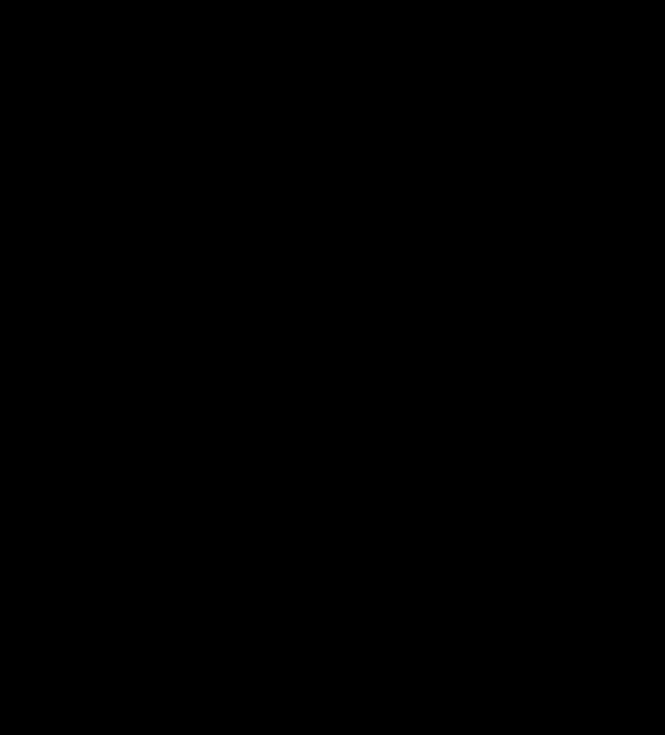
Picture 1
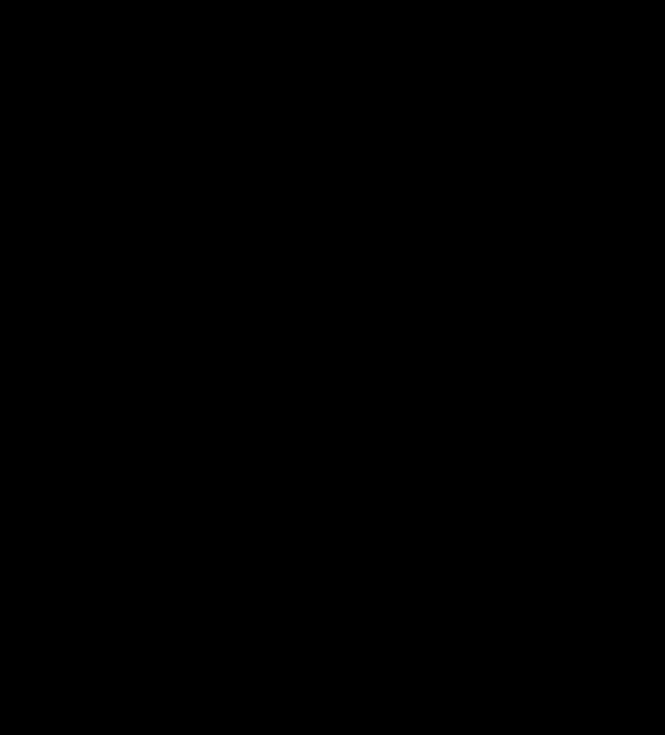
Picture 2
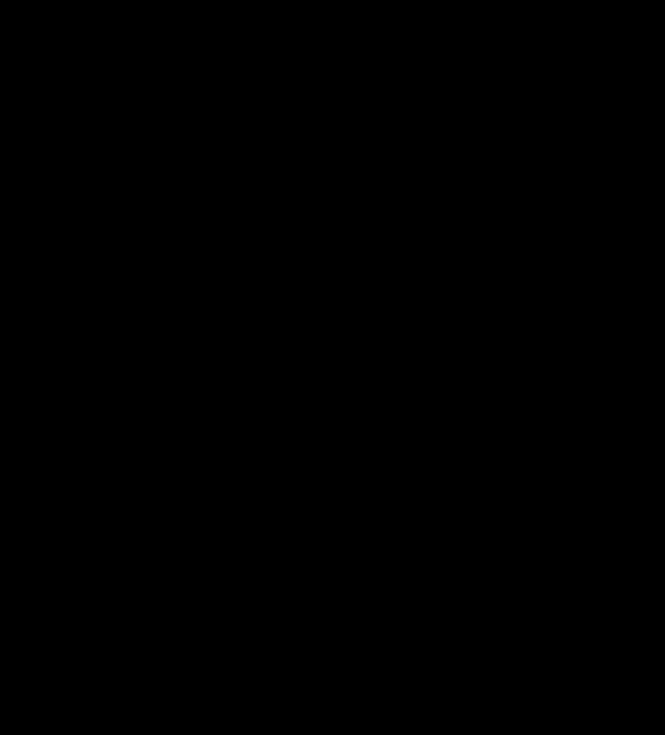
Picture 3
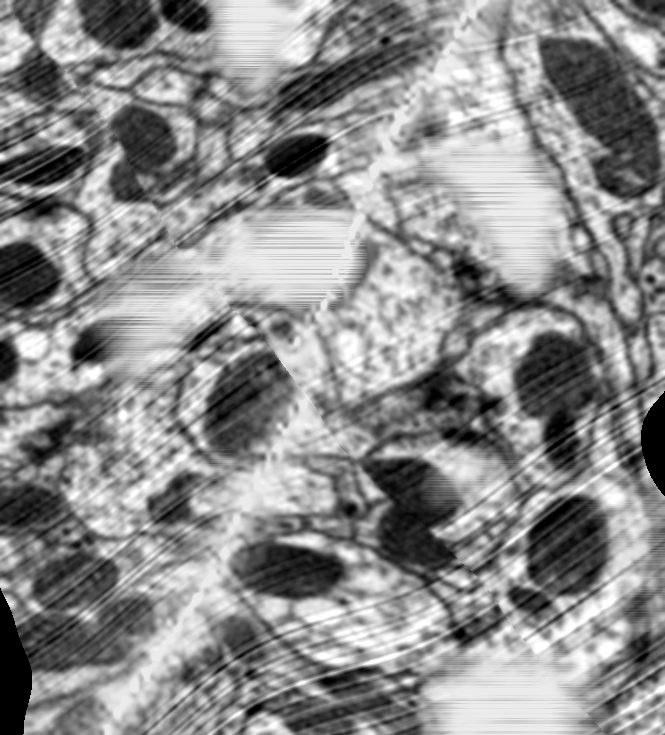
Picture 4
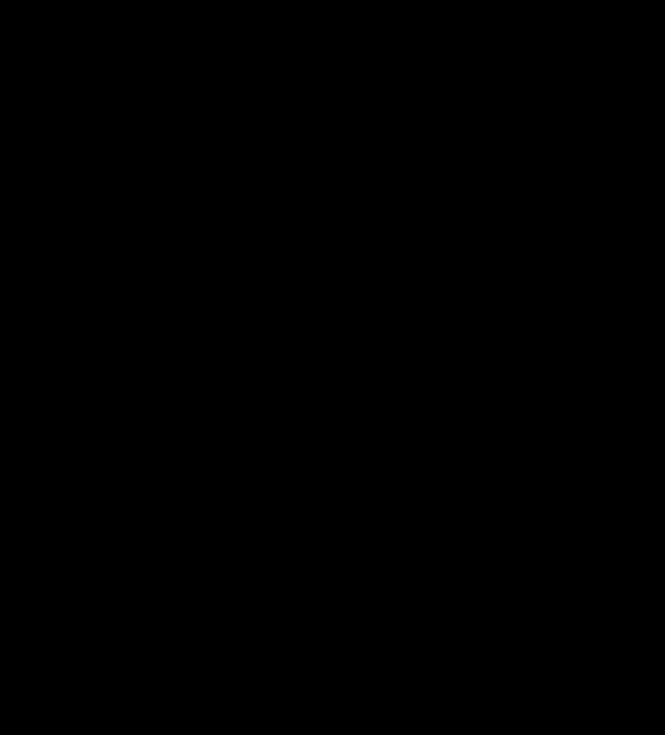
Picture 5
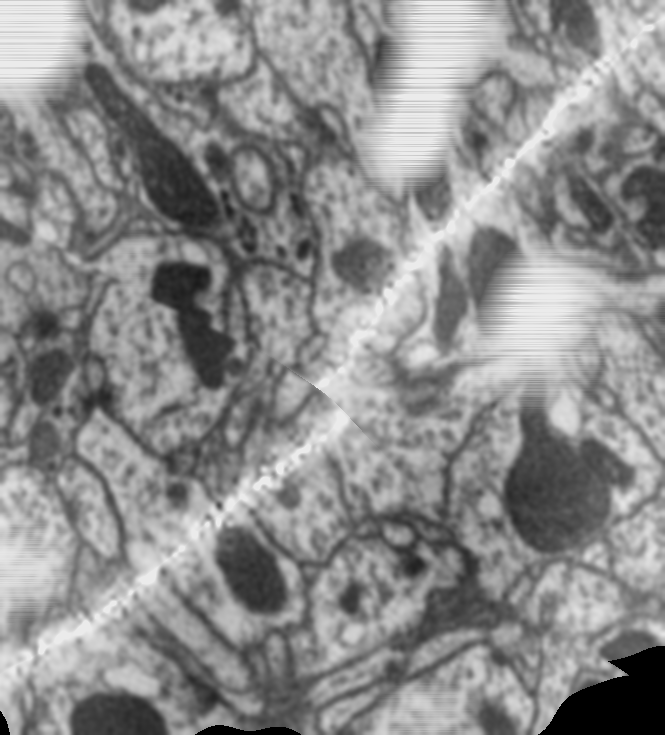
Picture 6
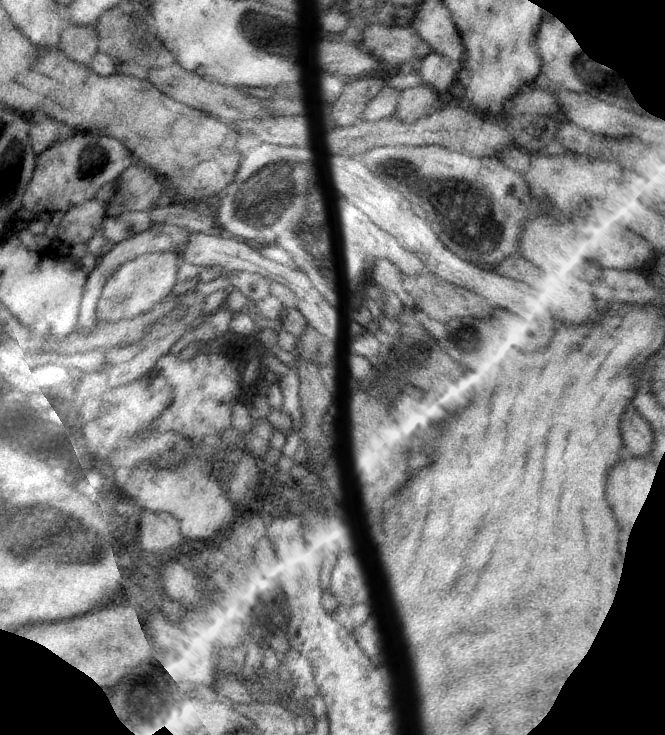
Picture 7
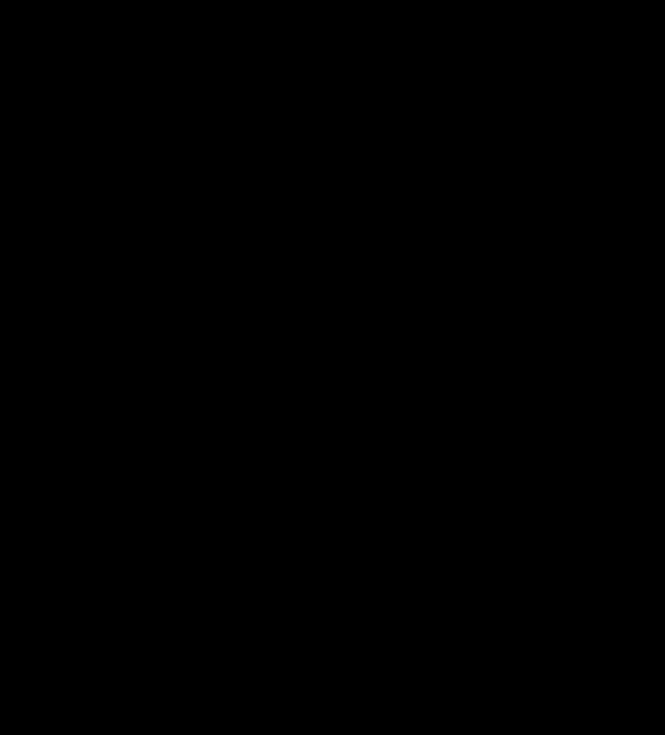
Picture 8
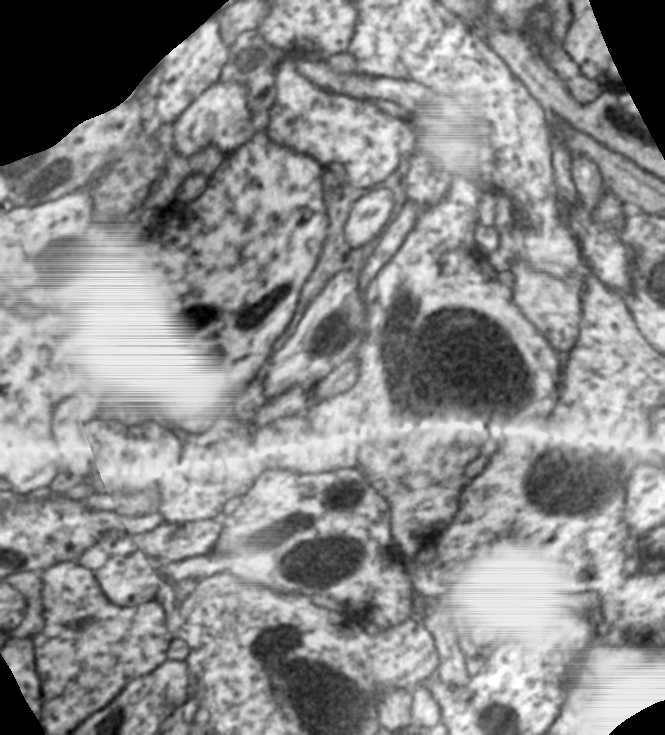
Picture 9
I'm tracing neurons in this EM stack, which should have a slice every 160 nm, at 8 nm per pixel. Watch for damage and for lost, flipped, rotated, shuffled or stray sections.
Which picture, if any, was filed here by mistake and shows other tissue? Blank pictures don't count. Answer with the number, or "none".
7

